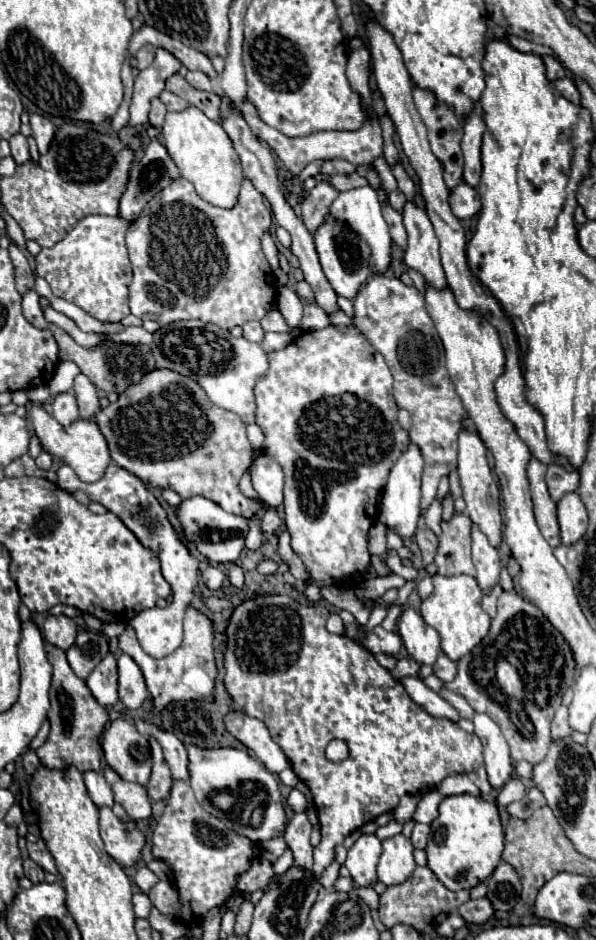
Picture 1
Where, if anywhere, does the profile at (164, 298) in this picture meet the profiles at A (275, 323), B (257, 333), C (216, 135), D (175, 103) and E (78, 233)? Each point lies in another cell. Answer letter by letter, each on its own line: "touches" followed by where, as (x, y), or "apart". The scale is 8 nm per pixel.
A: touches (267, 313)
B: touches (250, 320)
C: touches (207, 201)
D: apart
E: touches (130, 266)

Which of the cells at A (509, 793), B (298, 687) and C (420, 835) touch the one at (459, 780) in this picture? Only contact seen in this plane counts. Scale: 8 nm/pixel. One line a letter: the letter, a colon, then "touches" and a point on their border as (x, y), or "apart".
A: apart
B: touches (449, 775)
C: apart

